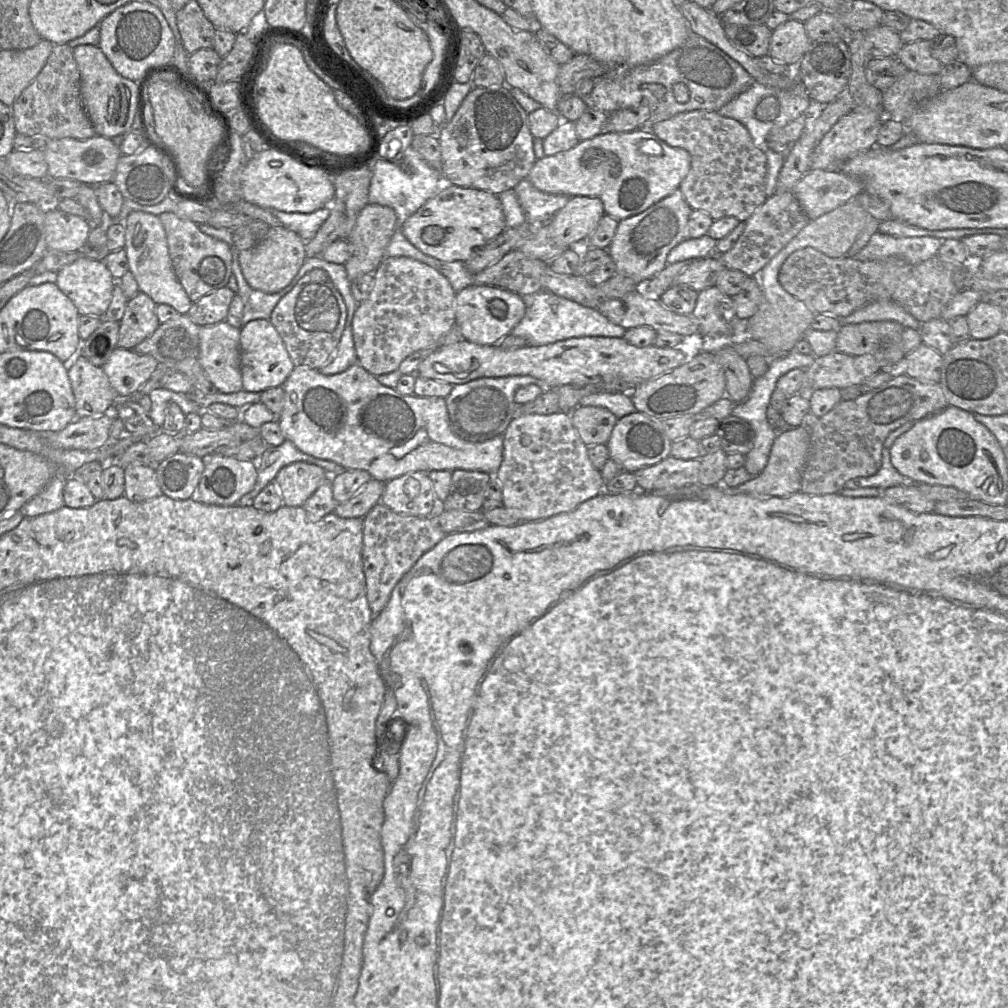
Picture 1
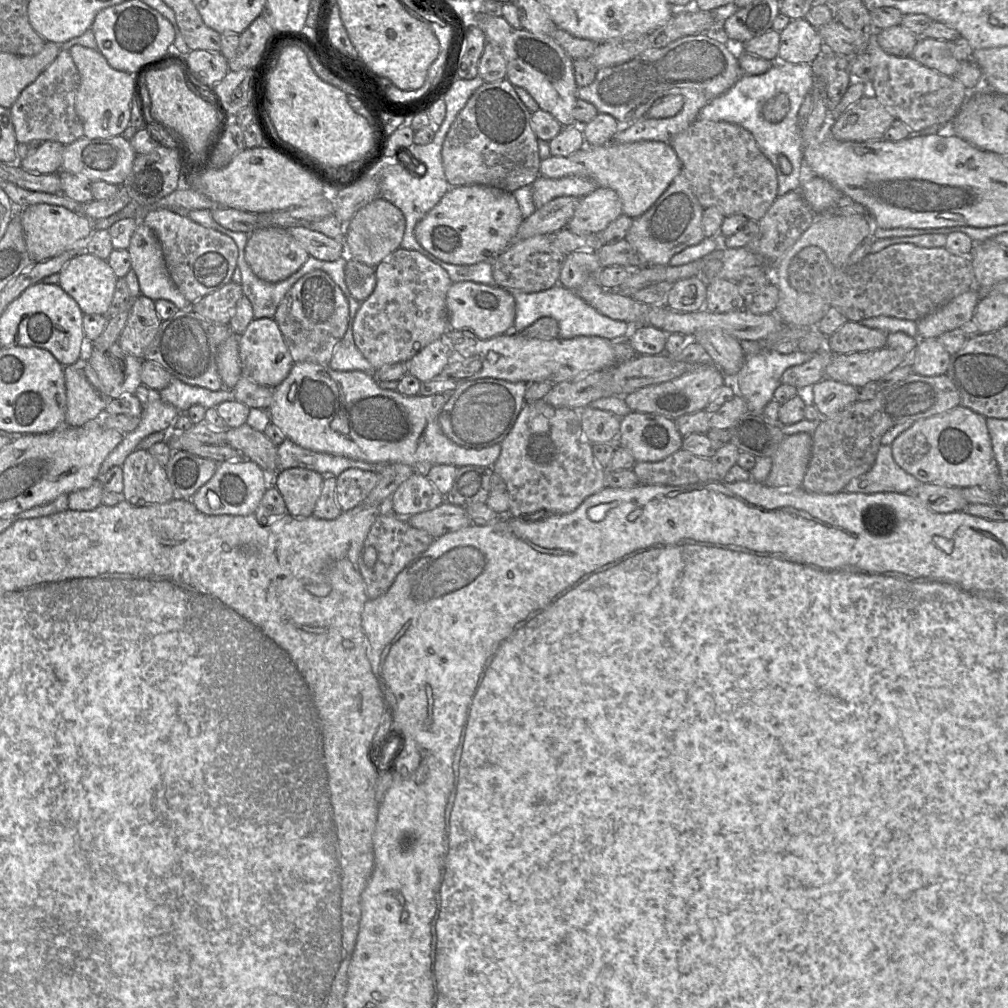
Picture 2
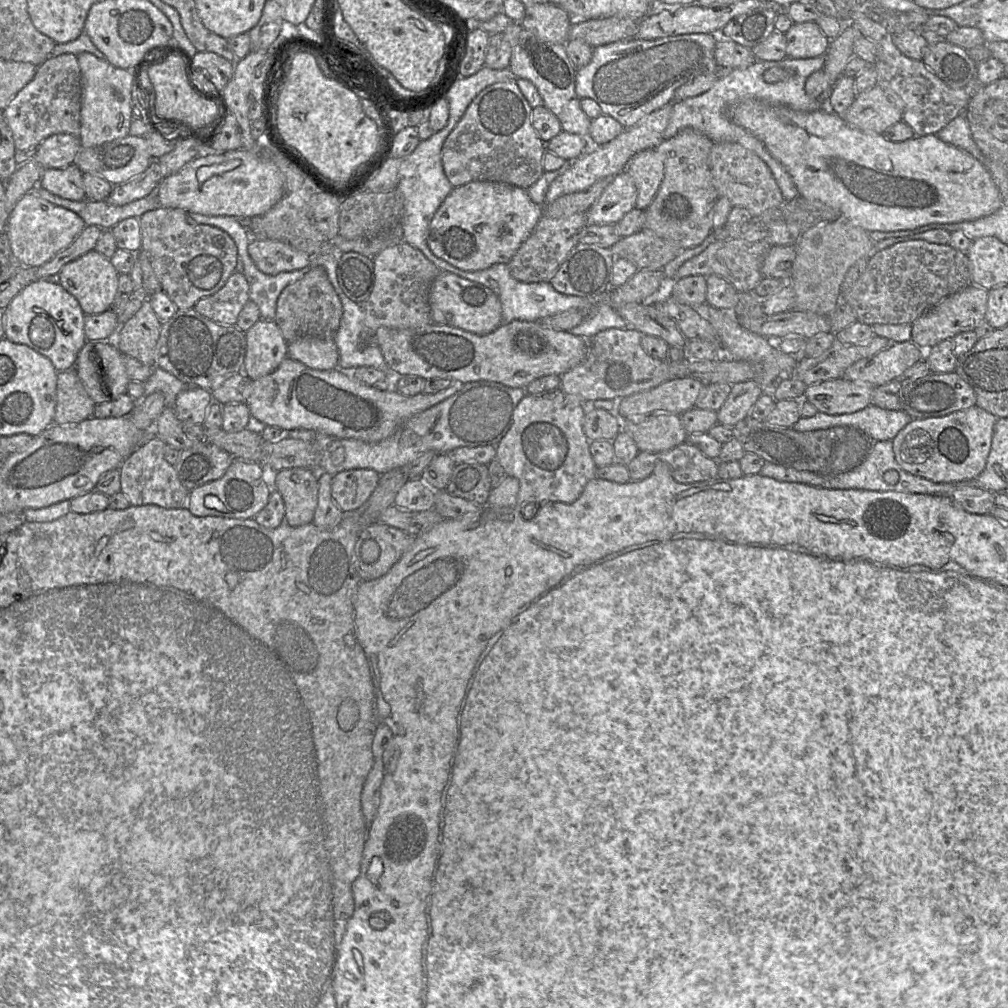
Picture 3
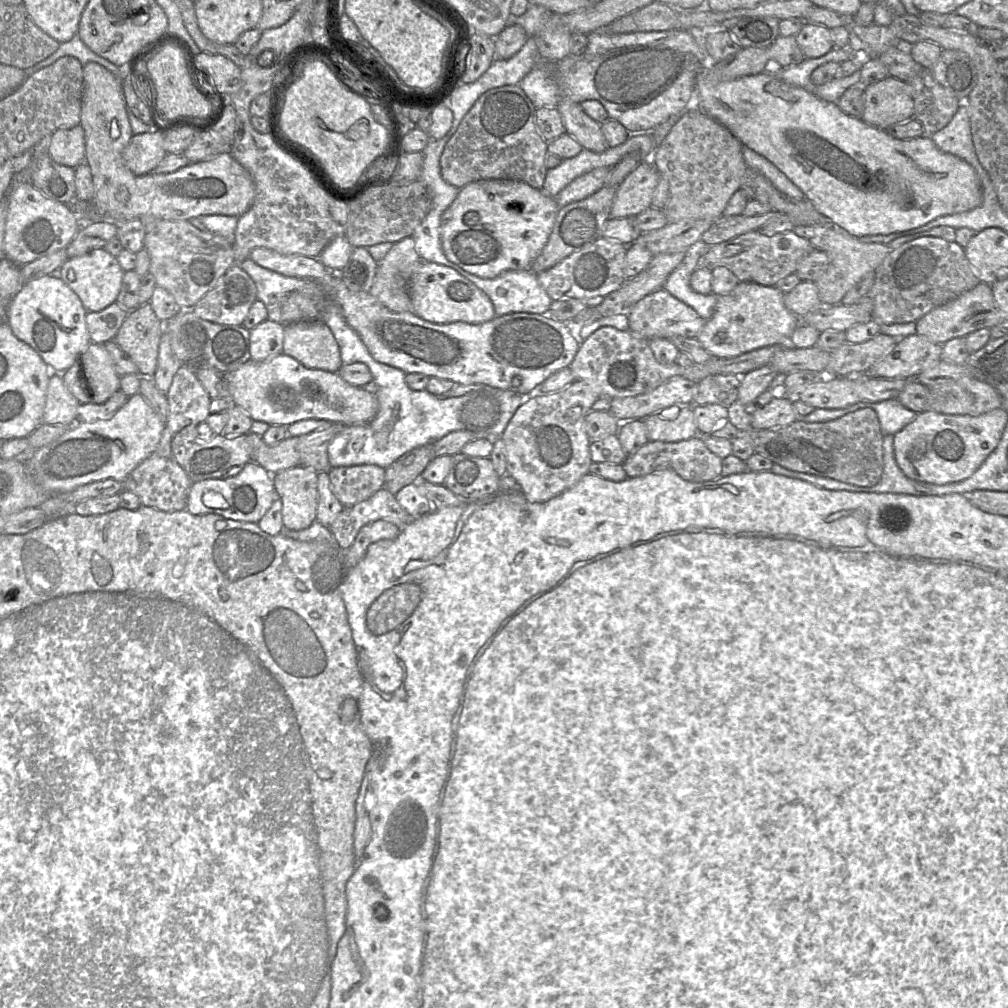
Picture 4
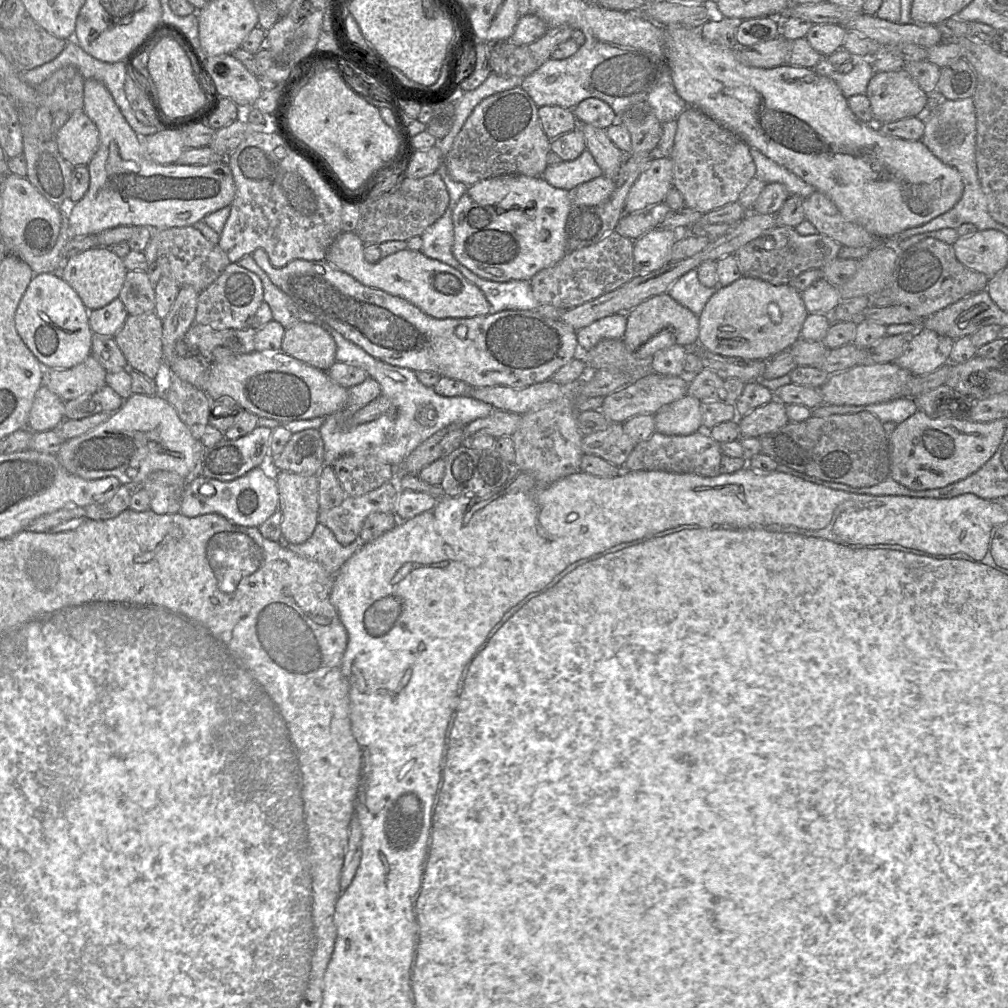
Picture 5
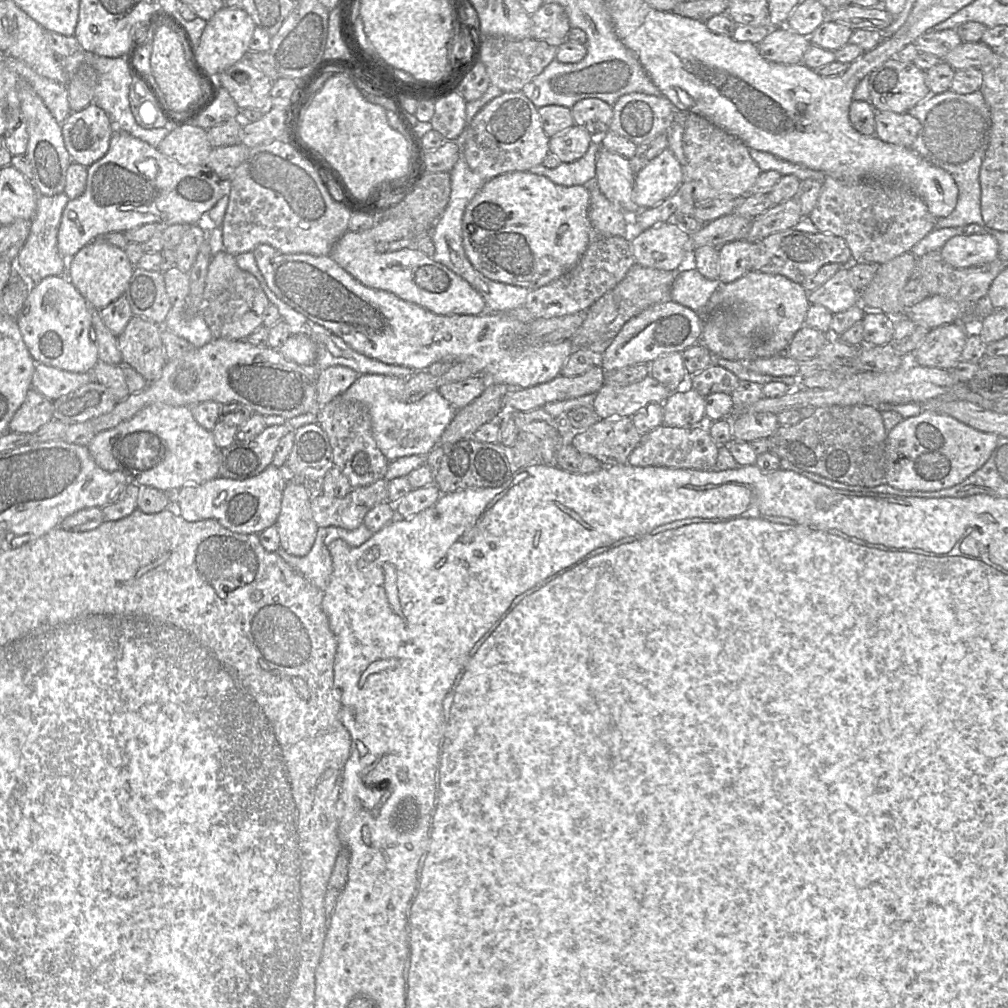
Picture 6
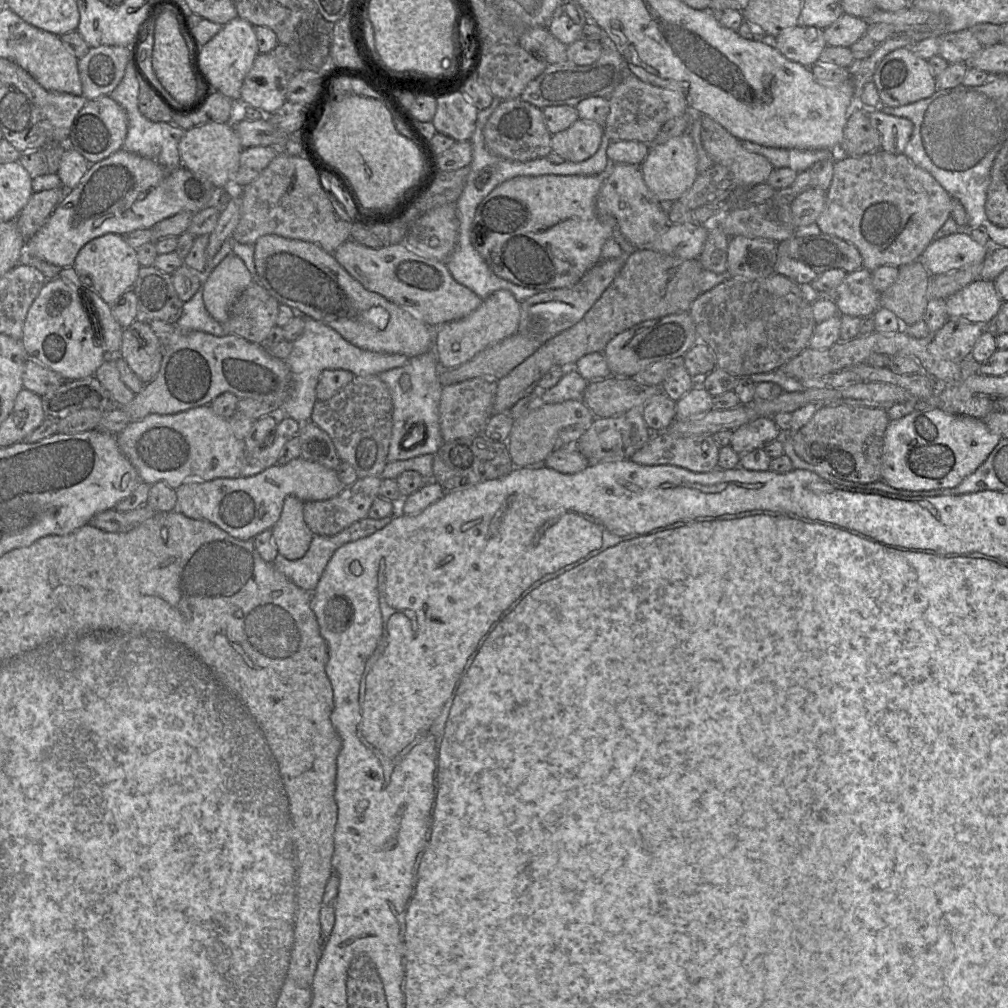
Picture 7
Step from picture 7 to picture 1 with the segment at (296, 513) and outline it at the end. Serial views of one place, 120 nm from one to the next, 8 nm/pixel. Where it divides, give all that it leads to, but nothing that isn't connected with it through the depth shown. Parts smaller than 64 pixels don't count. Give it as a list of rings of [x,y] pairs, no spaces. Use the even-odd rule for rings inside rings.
[[[294,462],[283,467],[276,475],[275,484],[279,489],[283,505],[300,507],[329,477],[321,467],[307,462]]]

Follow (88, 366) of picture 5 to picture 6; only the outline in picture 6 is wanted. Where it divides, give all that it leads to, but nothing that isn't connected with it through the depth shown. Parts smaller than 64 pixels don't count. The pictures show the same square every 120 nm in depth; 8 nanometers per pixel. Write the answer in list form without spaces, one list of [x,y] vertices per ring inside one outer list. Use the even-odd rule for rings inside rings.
[[[37,363],[32,388],[54,401],[93,381],[93,373],[76,373]]]

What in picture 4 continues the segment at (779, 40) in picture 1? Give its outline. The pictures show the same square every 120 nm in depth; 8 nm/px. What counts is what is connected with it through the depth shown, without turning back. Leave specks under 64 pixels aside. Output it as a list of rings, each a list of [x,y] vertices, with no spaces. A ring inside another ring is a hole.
[[[806,22],[795,39],[807,59],[821,57],[835,47],[830,29],[820,24]]]

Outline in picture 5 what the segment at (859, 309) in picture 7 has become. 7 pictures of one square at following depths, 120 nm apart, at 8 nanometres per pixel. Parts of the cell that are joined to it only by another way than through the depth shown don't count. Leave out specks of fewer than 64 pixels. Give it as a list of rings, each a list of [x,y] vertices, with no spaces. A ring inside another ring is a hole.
[[[821,278],[802,291],[801,297],[808,313],[831,315],[842,301],[837,287]]]

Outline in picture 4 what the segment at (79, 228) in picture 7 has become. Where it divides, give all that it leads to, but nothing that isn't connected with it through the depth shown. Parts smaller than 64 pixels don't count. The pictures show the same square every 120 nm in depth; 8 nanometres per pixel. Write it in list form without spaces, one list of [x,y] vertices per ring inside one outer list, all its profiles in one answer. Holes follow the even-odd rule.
[[[96,62],[84,64],[80,125],[85,135],[85,162],[90,167],[93,178],[94,197],[91,205],[102,219],[111,220],[115,223],[123,223],[141,217],[189,220],[207,215],[240,217],[248,211],[255,197],[255,184],[249,172],[229,152],[221,153],[209,160],[190,163],[172,173],[149,173],[142,176],[132,173],[126,167],[122,158],[124,148],[134,135],[126,109],[127,104],[121,79]]]

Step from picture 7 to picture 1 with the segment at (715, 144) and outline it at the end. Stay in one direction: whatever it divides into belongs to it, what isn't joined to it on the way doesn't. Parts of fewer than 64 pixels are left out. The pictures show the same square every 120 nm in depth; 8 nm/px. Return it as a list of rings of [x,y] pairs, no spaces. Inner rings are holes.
[[[680,187],[672,194],[651,205],[640,214],[619,221],[608,253],[619,275],[633,279],[643,286],[667,265],[667,255],[676,245],[688,239],[687,223],[692,209]]]

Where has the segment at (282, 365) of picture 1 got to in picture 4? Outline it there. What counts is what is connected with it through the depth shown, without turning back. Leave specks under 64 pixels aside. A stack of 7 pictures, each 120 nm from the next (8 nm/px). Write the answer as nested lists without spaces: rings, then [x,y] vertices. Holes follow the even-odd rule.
[[[269,319],[251,329],[251,360],[261,362],[283,353],[284,331],[284,324]]]

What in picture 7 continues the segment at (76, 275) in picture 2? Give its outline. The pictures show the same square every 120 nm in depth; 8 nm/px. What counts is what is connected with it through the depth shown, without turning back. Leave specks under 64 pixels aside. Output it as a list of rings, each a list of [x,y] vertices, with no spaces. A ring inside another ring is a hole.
[[[108,233],[86,243],[78,252],[73,268],[79,276],[87,276],[92,281],[92,289],[109,305],[112,305],[126,291],[133,288],[141,265],[137,252],[123,237]]]

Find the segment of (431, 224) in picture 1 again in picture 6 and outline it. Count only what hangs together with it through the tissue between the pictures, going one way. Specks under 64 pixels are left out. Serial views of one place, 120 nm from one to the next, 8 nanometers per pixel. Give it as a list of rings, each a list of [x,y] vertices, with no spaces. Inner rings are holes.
[[[513,171],[500,174],[486,181],[466,206],[462,219],[462,237],[465,254],[471,264],[487,278],[502,283],[537,289],[549,284],[573,268],[586,251],[590,242],[597,237],[588,216],[590,192],[588,185],[562,186],[555,184],[548,177],[530,171]]]

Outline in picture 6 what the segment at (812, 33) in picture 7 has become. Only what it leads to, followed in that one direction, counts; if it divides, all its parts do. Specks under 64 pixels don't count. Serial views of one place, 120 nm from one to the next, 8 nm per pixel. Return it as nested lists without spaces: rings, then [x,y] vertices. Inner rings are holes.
[[[778,27],[757,45],[760,55],[780,64],[798,64],[811,45],[807,36],[801,35],[788,27]]]

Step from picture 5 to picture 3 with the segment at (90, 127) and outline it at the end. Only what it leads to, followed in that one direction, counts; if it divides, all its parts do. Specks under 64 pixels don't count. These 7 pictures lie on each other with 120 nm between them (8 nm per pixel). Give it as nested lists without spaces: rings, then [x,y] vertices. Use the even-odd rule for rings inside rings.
[[[68,133],[52,134],[39,144],[34,159],[44,170],[65,168],[74,163],[79,149],[79,137]]]

